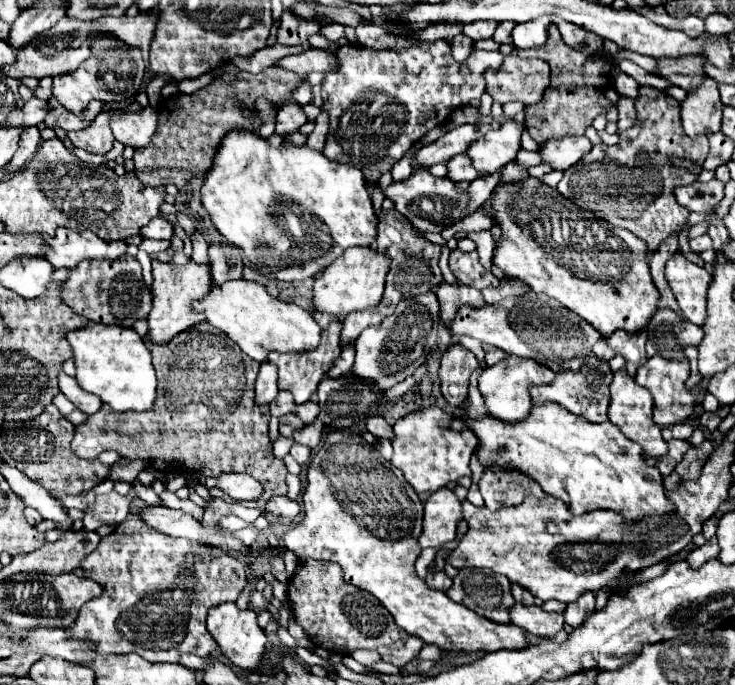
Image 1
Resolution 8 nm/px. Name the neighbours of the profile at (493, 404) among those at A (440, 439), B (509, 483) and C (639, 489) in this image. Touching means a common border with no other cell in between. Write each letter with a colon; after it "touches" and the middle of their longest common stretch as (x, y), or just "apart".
A: apart
B: apart
C: touches (509, 421)

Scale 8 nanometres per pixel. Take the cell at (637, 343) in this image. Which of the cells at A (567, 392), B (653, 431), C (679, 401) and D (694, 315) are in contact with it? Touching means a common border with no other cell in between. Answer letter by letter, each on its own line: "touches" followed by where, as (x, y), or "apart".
A: apart
B: touches (628, 372)
C: touches (640, 366)
D: apart

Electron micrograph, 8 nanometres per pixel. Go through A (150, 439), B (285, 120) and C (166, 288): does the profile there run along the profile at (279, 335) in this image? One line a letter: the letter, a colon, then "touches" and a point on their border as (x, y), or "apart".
A: touches (232, 341)
B: apart
C: touches (196, 300)

